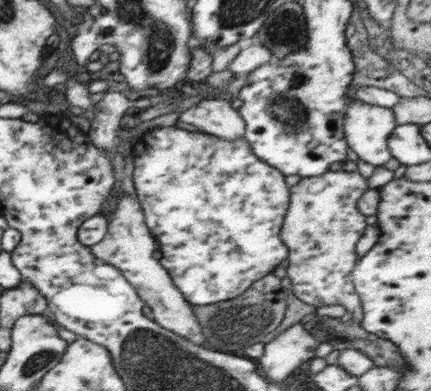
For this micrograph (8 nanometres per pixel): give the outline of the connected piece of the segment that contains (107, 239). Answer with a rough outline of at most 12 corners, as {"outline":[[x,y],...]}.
{"outline":[[123,192],[91,252],[151,308],[156,324],[204,345],[192,305],[154,259],[139,199]]}

